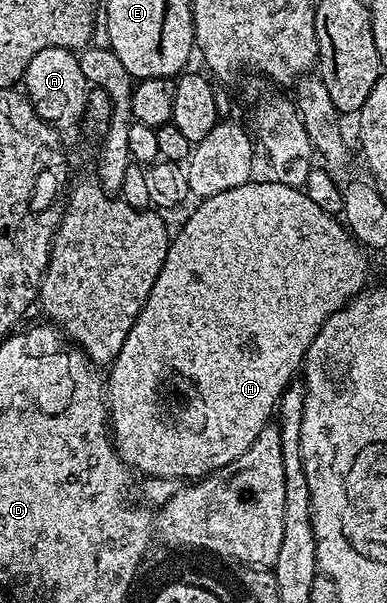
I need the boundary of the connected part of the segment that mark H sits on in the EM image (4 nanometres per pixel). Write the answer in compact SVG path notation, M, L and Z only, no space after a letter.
M251 181L244 185L236 185L236 189L227 189L225 193L216 193L216 197L201 200L197 206L198 208L183 221L182 228L173 232L170 248L164 257L164 265L160 265L160 277L156 277L156 285L152 285L152 293L148 293L144 309L140 309L132 329L128 329L128 337L124 337L124 345L113 363L109 364L108 374L104 379L106 409L114 448L127 467L137 474L139 471L139 476L152 479L197 481L203 475L219 471L224 465L236 461L236 457L243 455L248 445L256 441L260 429L264 429L271 422L282 390L290 386L297 376L294 375L297 371L299 374L303 370L306 350L312 345L316 333L320 333L324 321L328 321L332 313L340 310L355 295L367 290L371 282L368 257L370 255L364 250L363 245L335 216L320 209L301 187L289 187L273 181Z

